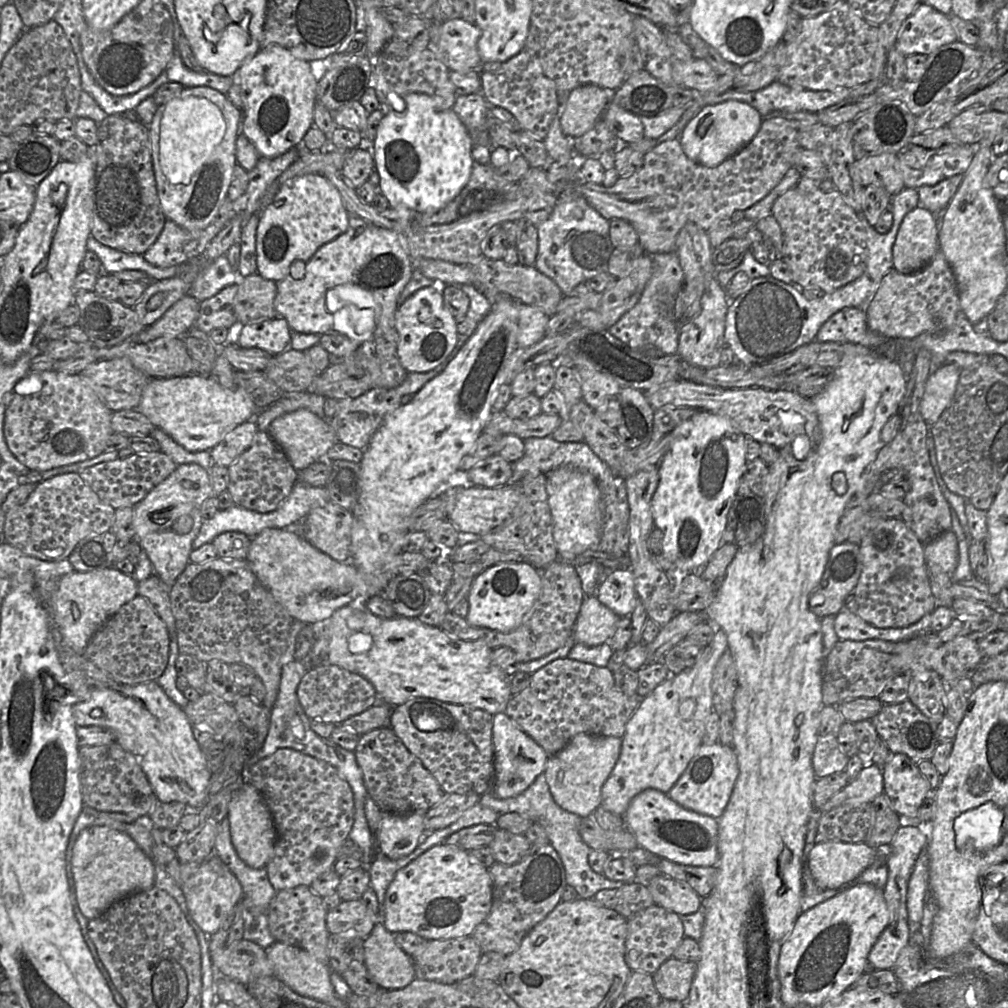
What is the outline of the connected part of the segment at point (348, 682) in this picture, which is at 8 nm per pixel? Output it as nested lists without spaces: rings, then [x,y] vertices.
[[[336,665],[308,669],[298,685],[297,697],[309,719],[336,725],[369,709],[378,701],[375,688],[366,678]]]

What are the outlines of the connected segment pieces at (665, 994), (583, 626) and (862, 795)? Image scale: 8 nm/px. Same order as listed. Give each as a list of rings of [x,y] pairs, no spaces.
[[[669,958],[653,975],[657,992],[662,999],[687,1002],[696,971],[696,962]]]
[[[595,594],[585,595],[572,635],[576,643],[589,647],[609,643],[620,619],[620,616],[600,603]]]
[[[866,763],[856,779],[850,781],[842,790],[833,795],[823,806],[814,811],[828,812],[842,805],[872,803],[884,792],[883,771],[873,763]]]

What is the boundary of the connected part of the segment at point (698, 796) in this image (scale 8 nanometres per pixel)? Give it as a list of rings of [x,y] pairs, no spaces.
[[[720,742],[702,744],[667,794],[680,806],[718,820],[729,803],[738,776],[738,759],[732,746]]]

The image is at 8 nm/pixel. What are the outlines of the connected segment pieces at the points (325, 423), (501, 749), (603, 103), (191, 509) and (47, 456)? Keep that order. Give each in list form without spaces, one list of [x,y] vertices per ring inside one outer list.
[[[299,409],[276,418],[271,422],[268,434],[285,453],[297,472],[324,457],[338,441],[330,419],[326,417],[323,420],[306,409]]]
[[[506,713],[494,715],[493,749],[495,778],[491,793],[507,799],[524,792],[537,778],[544,773],[549,755],[526,732],[524,732]]]
[[[584,84],[572,89],[560,117],[564,135],[579,137],[592,129],[603,115],[614,91],[594,84]]]
[[[188,463],[177,465],[166,479],[133,507],[134,540],[146,552],[153,574],[168,587],[190,563],[192,543],[203,522],[201,507],[213,495],[209,471],[198,464]]]
[[[58,371],[28,373],[15,386],[5,411],[3,433],[7,446],[16,459],[31,471],[47,471],[94,458],[106,451],[106,441],[114,433],[110,410],[87,380],[79,374]]]

